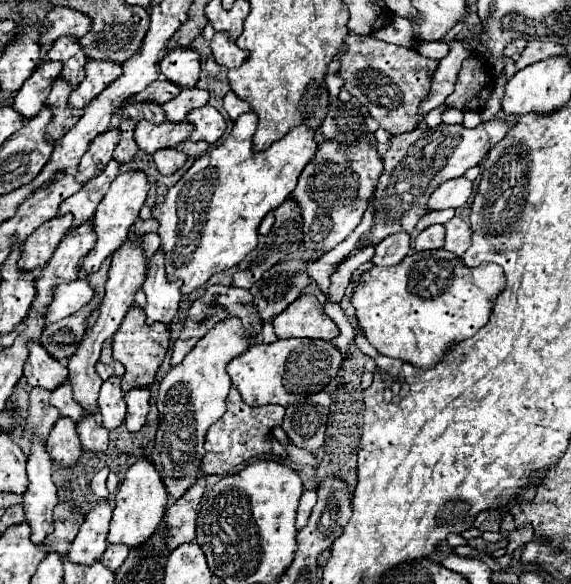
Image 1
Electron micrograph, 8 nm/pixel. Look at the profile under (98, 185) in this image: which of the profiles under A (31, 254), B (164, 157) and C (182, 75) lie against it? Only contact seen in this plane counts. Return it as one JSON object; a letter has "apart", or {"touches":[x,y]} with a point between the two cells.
{"A":{"touches":[71,215]},"B":"apart","C":"apart"}

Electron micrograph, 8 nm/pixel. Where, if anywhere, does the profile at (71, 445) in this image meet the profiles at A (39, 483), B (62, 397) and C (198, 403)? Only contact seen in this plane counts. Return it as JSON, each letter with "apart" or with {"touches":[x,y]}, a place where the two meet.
{"A":{"touches":[48,454]},"B":{"touches":[68,418]},"C":"apart"}

